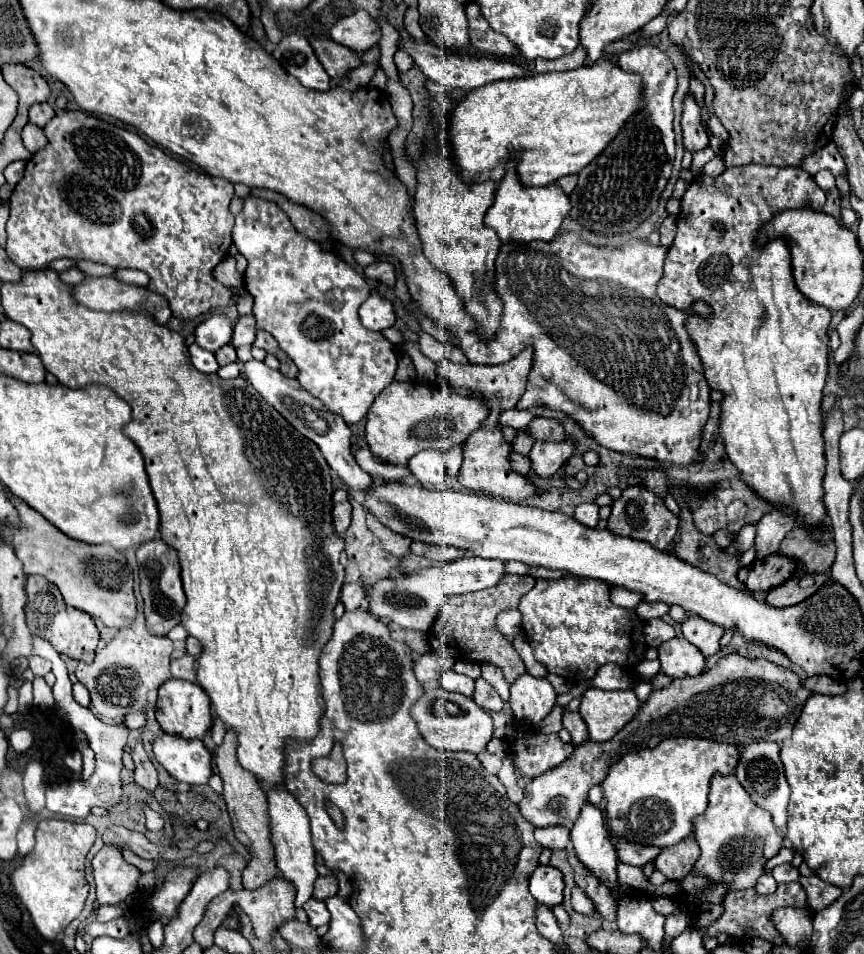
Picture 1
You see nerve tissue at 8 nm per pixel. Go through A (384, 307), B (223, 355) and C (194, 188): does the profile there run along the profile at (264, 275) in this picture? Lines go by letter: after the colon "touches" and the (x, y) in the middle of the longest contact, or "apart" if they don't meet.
A: touches (359, 317)
B: apart
C: touches (232, 230)

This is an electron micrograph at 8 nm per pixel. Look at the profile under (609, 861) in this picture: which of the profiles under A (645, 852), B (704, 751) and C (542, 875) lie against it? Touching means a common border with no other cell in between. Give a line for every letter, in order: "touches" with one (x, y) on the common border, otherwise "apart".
A: touches (613, 847)
B: touches (606, 820)
C: apart

